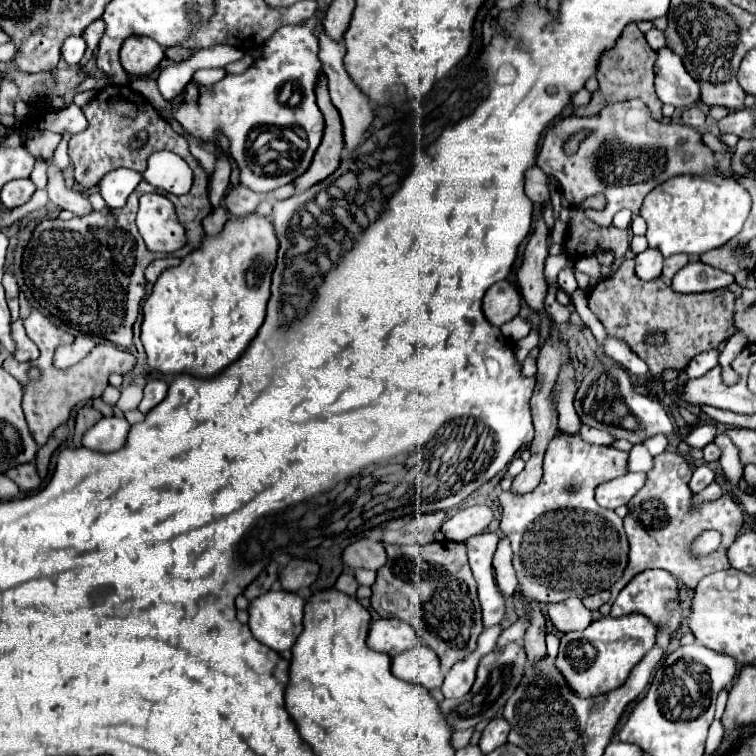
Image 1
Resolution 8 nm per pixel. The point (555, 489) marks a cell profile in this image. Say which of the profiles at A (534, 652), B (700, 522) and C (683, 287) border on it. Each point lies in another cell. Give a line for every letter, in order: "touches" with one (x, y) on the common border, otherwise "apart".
A: touches (528, 625)
B: touches (628, 553)
C: apart

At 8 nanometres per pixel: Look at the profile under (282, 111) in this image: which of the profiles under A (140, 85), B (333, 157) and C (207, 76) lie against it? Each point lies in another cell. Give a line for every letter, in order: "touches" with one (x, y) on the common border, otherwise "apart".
A: touches (165, 108)
B: touches (323, 128)
C: touches (208, 85)

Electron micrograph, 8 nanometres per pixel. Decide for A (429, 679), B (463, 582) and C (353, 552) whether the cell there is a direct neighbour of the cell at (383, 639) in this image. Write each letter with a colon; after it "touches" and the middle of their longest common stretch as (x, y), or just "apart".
A: touches (405, 650)
B: touches (407, 623)
C: apart

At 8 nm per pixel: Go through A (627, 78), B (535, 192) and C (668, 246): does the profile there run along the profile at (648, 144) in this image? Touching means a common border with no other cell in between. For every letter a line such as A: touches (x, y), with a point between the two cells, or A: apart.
A: touches (622, 101)
B: touches (541, 169)
C: touches (679, 175)

